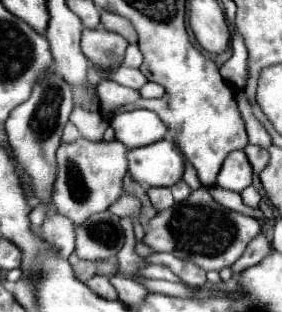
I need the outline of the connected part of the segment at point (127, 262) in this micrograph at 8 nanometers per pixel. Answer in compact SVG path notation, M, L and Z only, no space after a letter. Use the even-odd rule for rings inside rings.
M123 218L120 220L120 225L124 229L125 242L122 247L122 251L118 253L118 261L120 261L120 275L126 275L130 277L132 273L136 273L140 267L144 267L144 259L138 257L134 253L134 241L135 235L133 231L133 222L129 218Z

